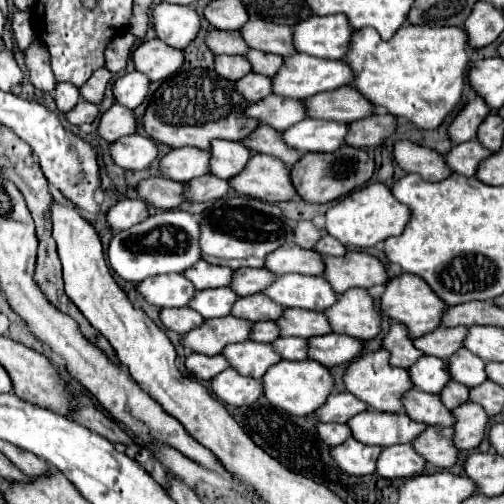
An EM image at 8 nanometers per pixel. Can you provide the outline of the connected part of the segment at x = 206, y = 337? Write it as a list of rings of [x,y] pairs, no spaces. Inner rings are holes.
[[[234,316],[212,318],[212,320],[204,320],[202,326],[198,326],[198,330],[190,330],[182,334],[180,344],[196,354],[216,356],[222,352],[226,344],[248,340],[250,328],[252,324],[242,318],[234,318]]]

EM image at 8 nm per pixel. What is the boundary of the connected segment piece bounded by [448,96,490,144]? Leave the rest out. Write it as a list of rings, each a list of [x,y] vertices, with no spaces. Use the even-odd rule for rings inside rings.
[[[472,98],[470,102],[466,102],[462,106],[462,110],[458,110],[458,114],[454,116],[454,120],[448,126],[448,136],[454,144],[460,142],[468,142],[476,138],[476,130],[482,124],[482,120],[486,118],[486,114],[490,114],[490,108],[486,106],[486,102],[482,98]]]

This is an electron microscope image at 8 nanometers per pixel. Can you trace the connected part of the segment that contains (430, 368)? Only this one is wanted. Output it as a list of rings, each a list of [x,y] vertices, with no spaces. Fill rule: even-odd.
[[[420,356],[418,362],[410,366],[408,374],[412,378],[414,388],[422,392],[430,392],[430,394],[438,394],[450,380],[444,360],[434,358],[434,356]]]

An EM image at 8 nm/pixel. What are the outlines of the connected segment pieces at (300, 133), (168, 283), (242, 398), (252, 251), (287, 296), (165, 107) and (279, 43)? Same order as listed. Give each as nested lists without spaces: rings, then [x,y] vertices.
[[[306,118],[282,132],[282,140],[298,154],[334,152],[344,144],[346,124]]]
[[[164,274],[136,284],[136,292],[158,308],[180,308],[194,296],[194,286],[182,274]]]
[[[226,368],[210,380],[212,392],[218,400],[232,406],[250,406],[262,396],[262,382],[256,378],[240,376],[234,368]]]
[[[224,196],[216,200],[198,216],[198,224],[202,260],[218,266],[228,266],[232,270],[242,266],[262,268],[270,252],[292,240],[292,222],[284,218],[280,208],[276,204],[248,196]]]
[[[302,274],[278,276],[270,286],[266,286],[262,294],[284,308],[296,306],[314,312],[324,312],[338,300],[338,294],[334,294],[334,290],[322,276]]]
[[[194,68],[178,72],[158,86],[142,116],[142,126],[154,142],[162,142],[170,148],[194,146],[208,150],[216,138],[242,140],[258,126],[258,120],[244,114],[246,106],[248,102],[234,90],[234,82],[218,76],[214,70]]]
[[[248,20],[238,32],[242,34],[242,40],[254,50],[272,52],[278,56],[290,56],[296,52],[292,46],[290,26],[280,26],[266,20]]]

